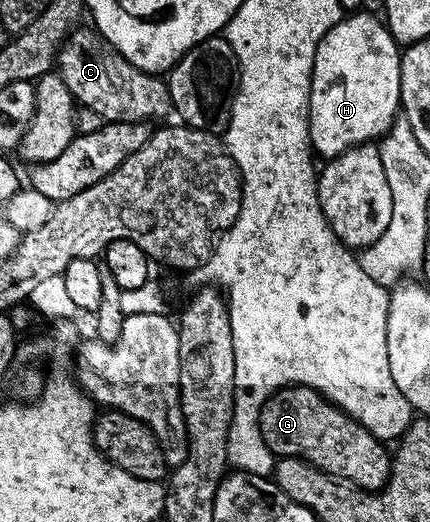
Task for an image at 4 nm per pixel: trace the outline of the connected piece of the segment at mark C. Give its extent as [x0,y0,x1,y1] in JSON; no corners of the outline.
[56,26,171,122]

